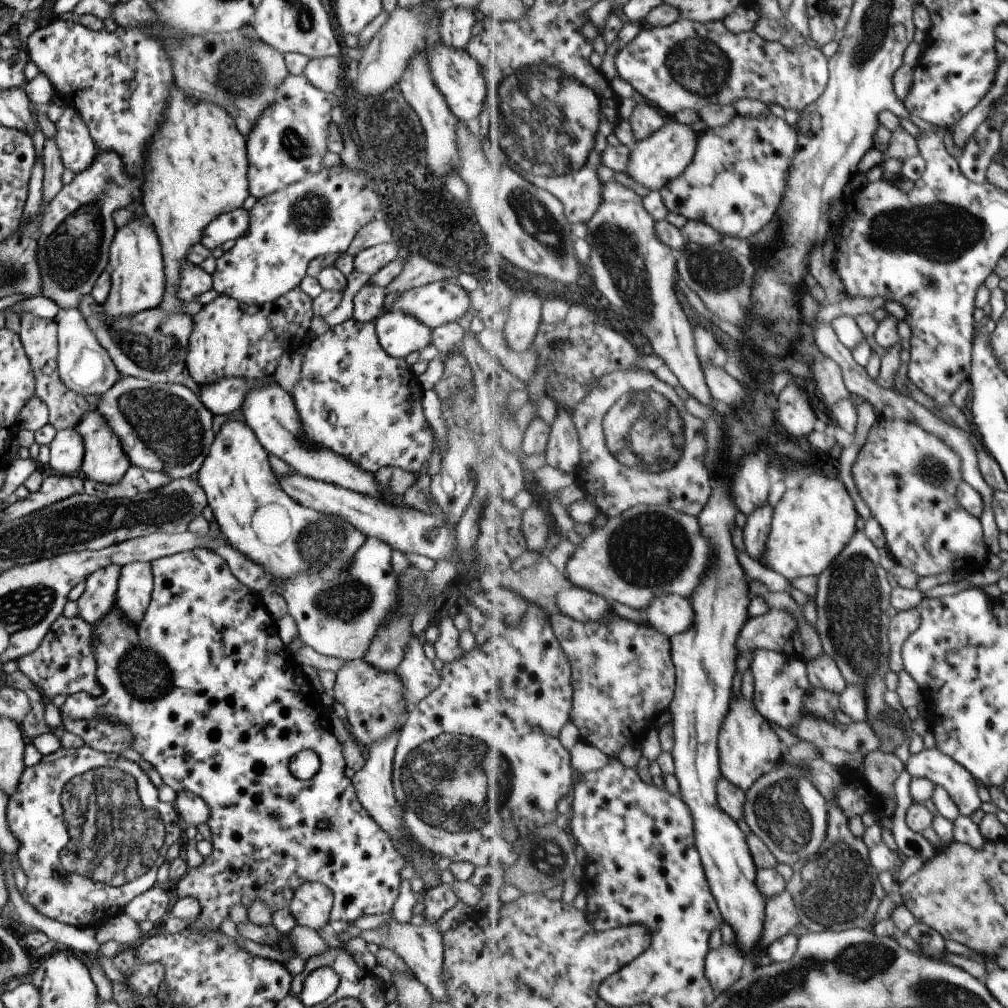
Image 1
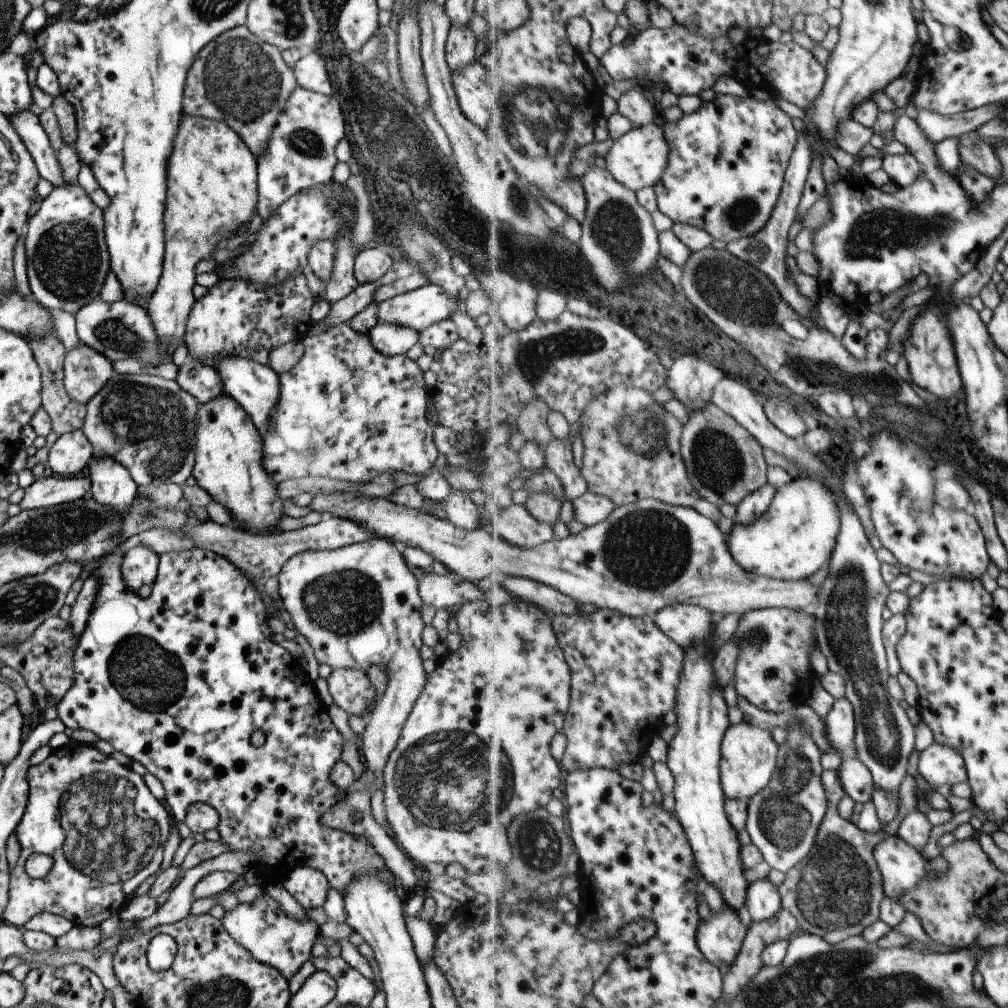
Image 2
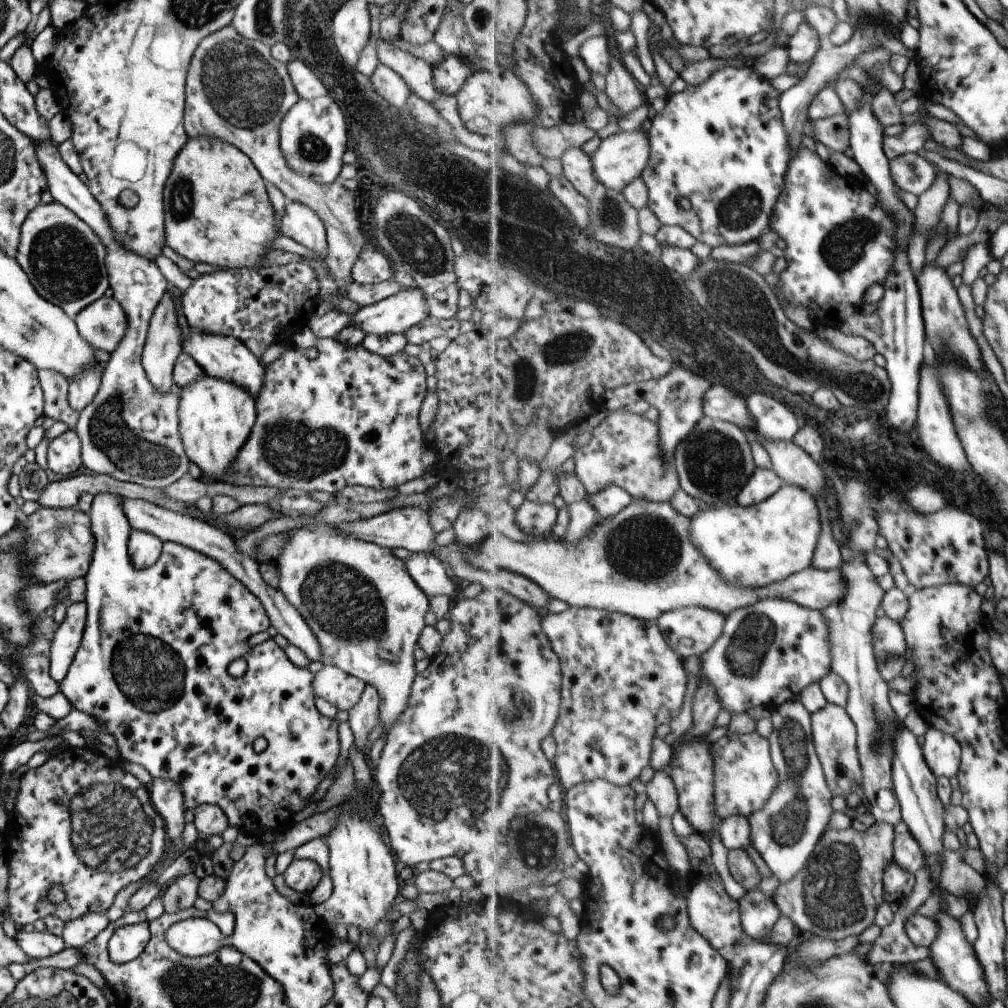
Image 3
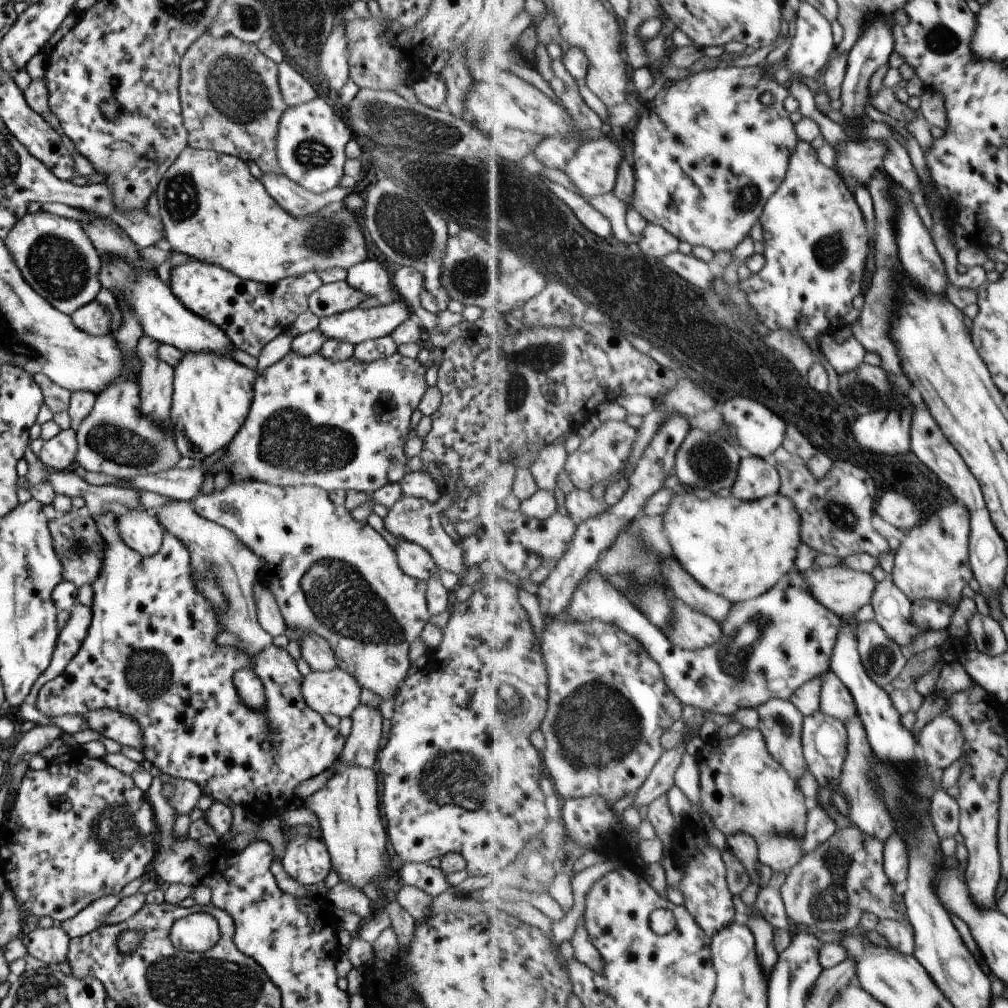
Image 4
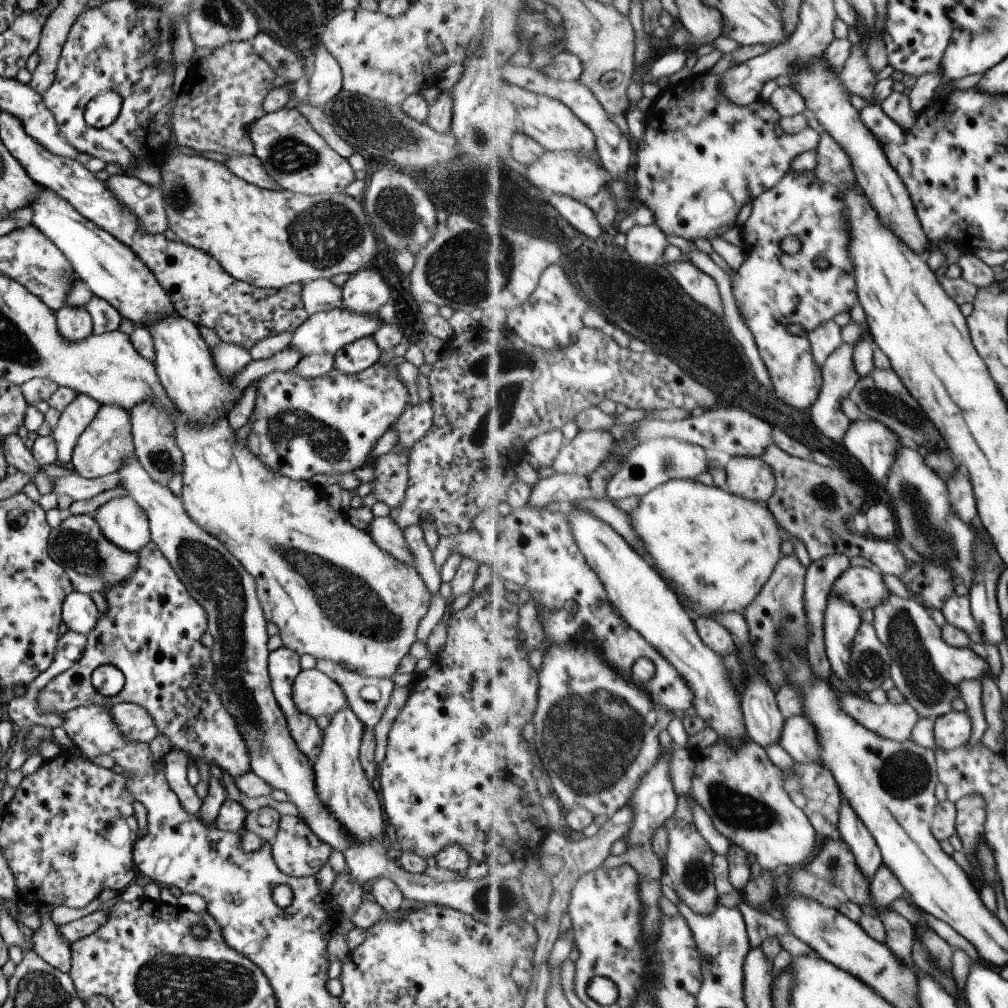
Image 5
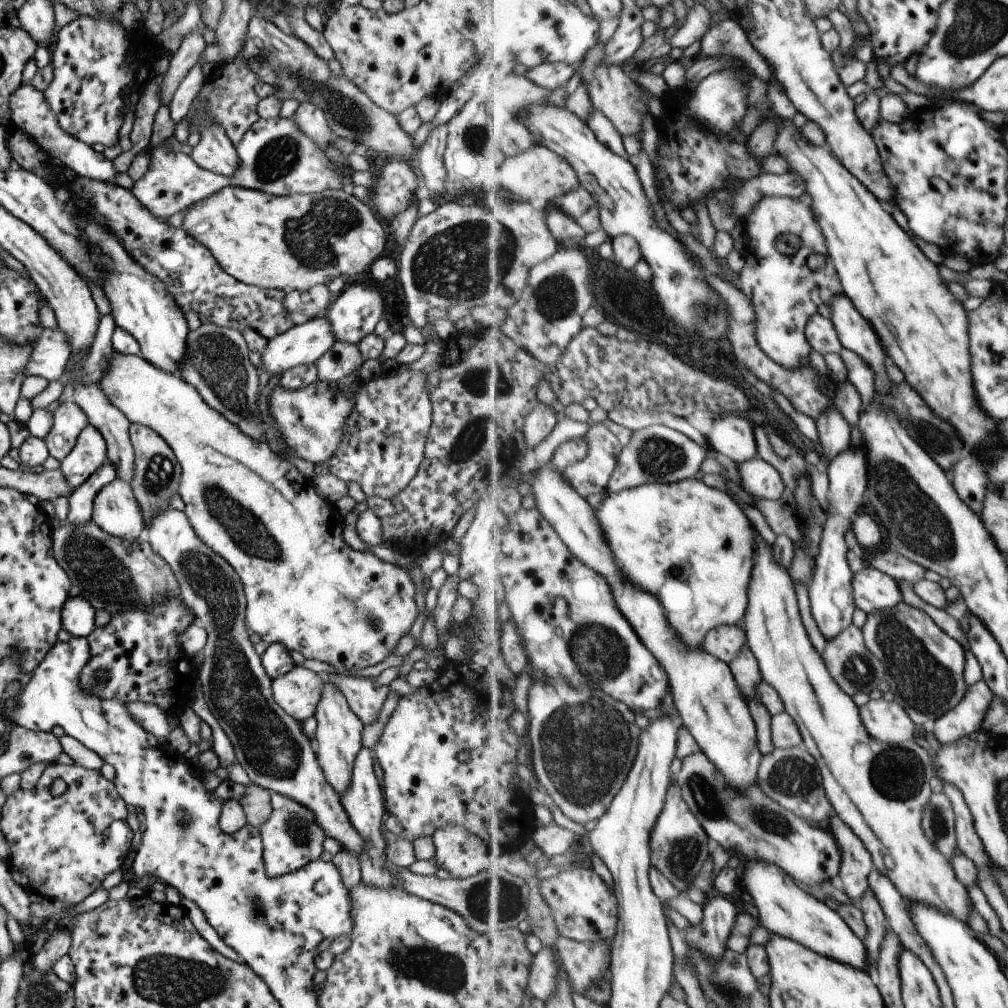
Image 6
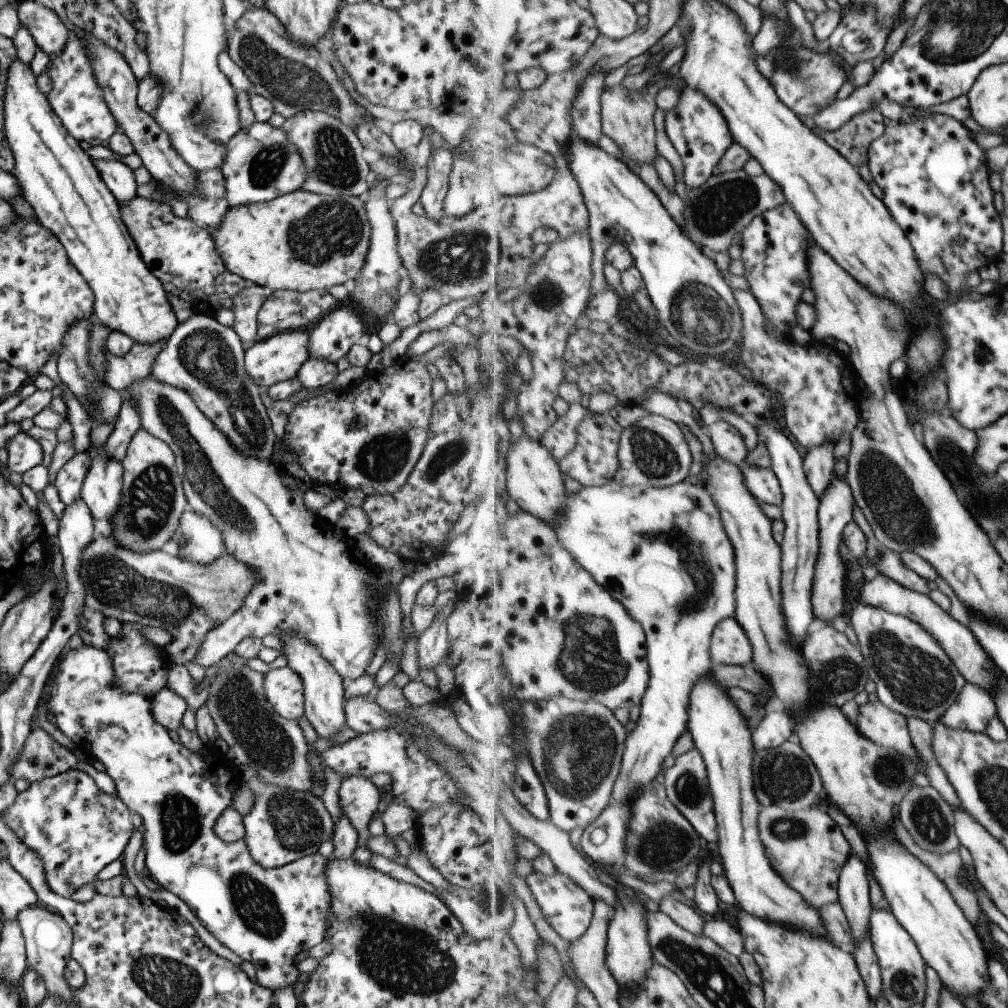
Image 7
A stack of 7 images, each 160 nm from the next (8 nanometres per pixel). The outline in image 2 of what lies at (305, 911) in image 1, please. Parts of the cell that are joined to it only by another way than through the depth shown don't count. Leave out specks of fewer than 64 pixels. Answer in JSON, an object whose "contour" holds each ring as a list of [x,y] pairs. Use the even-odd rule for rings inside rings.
{"contour":[[[309,867],[289,871],[282,886],[304,910],[322,906],[331,887],[321,872]]]}

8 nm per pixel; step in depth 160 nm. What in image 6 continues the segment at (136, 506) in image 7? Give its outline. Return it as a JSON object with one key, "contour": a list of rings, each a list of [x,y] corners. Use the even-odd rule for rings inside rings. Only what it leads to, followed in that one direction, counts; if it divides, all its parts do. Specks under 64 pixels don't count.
{"contour":[[[130,424],[128,436],[133,450],[133,476],[127,484],[131,488],[137,506],[141,508],[143,526],[147,526],[149,516],[169,508],[169,498],[178,494],[180,468],[173,452],[153,430],[139,424]]]}

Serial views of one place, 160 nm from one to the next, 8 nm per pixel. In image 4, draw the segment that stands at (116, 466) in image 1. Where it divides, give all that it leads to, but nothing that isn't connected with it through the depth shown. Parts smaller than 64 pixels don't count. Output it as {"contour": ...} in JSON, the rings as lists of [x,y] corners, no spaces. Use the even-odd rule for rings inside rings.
{"contour":[[[104,512],[93,518],[96,531],[102,538],[104,549],[102,552],[102,563],[97,578],[90,584],[92,588],[92,599],[90,602],[91,618],[86,635],[83,637],[75,656],[69,660],[65,670],[59,676],[52,677],[39,687],[36,698],[36,707],[48,717],[58,717],[67,713],[81,715],[97,709],[111,709],[134,719],[139,725],[141,732],[142,747],[139,751],[151,766],[155,766],[161,774],[167,774],[173,778],[189,779],[200,788],[201,795],[207,795],[213,802],[229,806],[239,804],[243,811],[255,812],[255,816],[261,822],[269,817],[279,816],[295,798],[294,789],[304,780],[323,772],[331,767],[337,760],[344,745],[344,738],[337,734],[335,727],[329,727],[313,709],[305,704],[300,689],[303,677],[295,667],[295,661],[289,656],[285,649],[275,647],[274,644],[267,645],[255,656],[250,657],[238,651],[235,647],[219,645],[216,636],[223,631],[218,616],[212,604],[197,592],[196,584],[192,579],[192,568],[189,555],[181,541],[167,531],[163,531],[162,543],[159,550],[148,557],[139,556],[122,541],[116,527],[116,516],[112,512]],[[248,668],[257,675],[261,681],[265,702],[261,712],[250,709],[237,694],[237,689],[232,683],[232,674],[239,669]],[[262,741],[268,741],[270,747],[264,751],[260,747]]]}

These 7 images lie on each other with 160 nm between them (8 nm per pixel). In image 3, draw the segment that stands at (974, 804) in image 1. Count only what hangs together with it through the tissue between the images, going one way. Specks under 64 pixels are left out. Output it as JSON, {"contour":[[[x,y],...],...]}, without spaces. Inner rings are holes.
{"contour":[[[929,727],[922,749],[936,777],[958,776],[962,763],[962,746],[954,736]]]}

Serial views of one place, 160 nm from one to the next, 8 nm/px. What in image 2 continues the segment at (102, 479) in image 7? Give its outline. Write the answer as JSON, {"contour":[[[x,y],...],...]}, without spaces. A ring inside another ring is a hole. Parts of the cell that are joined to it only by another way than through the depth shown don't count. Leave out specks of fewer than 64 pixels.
{"contour":[[[137,545],[121,559],[120,575],[125,588],[137,594],[141,586],[151,586],[156,577],[158,556],[149,548]]]}

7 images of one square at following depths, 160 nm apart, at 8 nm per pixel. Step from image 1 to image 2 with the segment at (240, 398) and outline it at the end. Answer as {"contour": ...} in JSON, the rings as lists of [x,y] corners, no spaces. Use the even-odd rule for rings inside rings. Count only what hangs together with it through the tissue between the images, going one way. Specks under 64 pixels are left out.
{"contour":[[[187,358],[183,365],[178,367],[174,381],[201,405],[224,394],[223,383],[217,371],[191,358]]]}

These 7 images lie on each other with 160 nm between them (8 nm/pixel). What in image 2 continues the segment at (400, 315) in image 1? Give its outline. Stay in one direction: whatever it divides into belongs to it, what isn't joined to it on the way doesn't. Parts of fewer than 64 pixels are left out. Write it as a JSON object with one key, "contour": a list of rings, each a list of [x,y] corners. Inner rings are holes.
{"contour":[[[376,322],[367,335],[372,347],[385,356],[405,355],[418,342],[418,331],[393,323]]]}

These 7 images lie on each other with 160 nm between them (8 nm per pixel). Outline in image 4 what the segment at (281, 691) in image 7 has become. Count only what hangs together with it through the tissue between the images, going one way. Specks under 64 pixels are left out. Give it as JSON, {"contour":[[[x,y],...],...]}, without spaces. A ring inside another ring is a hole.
{"contour":[[[338,666],[327,671],[310,671],[301,681],[305,704],[318,715],[350,716],[360,703],[358,682]]]}

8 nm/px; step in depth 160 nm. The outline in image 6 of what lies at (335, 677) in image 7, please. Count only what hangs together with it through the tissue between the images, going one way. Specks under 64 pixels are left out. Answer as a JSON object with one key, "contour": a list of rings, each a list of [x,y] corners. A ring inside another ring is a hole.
{"contour":[[[327,678],[321,679],[323,688],[321,688],[321,696],[319,702],[313,710],[313,718],[316,722],[316,730],[313,736],[313,750],[315,759],[327,784],[341,796],[345,790],[349,790],[349,780],[351,780],[351,768],[357,752],[361,746],[361,728],[363,724],[357,720],[357,716],[349,710],[345,702],[345,698],[337,691],[337,688],[328,682]]]}

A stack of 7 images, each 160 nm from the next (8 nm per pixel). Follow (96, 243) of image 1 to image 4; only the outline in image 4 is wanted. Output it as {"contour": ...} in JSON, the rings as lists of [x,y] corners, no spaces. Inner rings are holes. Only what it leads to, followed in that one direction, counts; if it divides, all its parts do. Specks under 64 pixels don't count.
{"contour":[[[38,210],[34,213],[27,213],[23,218],[20,218],[2,240],[9,254],[13,257],[23,280],[42,299],[66,315],[70,315],[79,307],[93,301],[95,294],[102,287],[98,279],[100,258],[91,241],[83,232],[82,225],[77,220]]]}

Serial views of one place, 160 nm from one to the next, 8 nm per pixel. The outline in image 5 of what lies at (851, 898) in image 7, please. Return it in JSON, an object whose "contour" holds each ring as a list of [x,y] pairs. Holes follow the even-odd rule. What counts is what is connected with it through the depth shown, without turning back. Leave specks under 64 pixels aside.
{"contour":[[[847,798],[842,802],[840,823],[838,824],[840,836],[851,847],[860,869],[871,881],[879,868],[881,868],[881,865],[884,864],[881,847],[876,841],[872,830],[865,826],[865,822],[859,818],[859,814],[847,802]]]}

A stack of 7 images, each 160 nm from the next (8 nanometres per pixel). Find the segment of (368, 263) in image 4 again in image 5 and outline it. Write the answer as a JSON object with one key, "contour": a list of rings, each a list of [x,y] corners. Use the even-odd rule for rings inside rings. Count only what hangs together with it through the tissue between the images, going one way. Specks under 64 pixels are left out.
{"contour":[[[373,268],[359,269],[352,275],[348,275],[347,280],[341,287],[342,308],[354,313],[375,313],[377,308],[389,301],[389,288],[379,272]]]}

